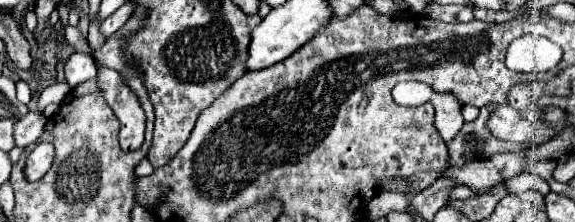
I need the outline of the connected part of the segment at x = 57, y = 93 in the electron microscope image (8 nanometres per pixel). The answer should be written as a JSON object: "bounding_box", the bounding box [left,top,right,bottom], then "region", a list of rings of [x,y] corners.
{"bounding_box":[36,82,70,114],"region":[[[56,82],[56,84],[48,86],[48,88],[40,94],[40,98],[38,98],[36,112],[38,112],[38,114],[44,114],[44,108],[46,108],[50,102],[60,104],[68,92],[70,92],[70,86],[68,86],[66,82]]]}

